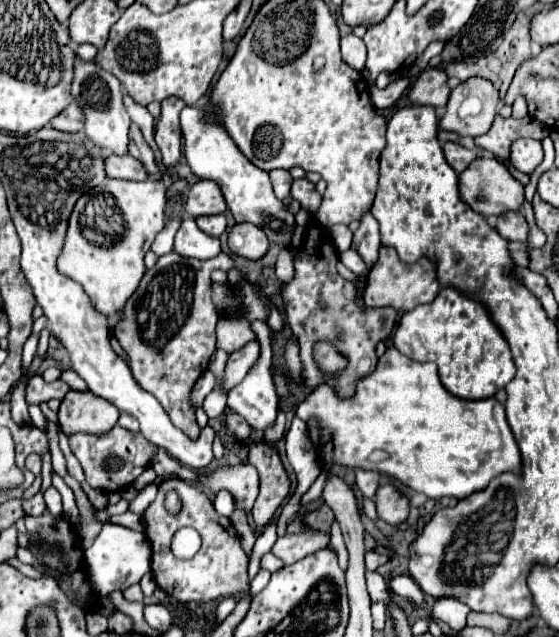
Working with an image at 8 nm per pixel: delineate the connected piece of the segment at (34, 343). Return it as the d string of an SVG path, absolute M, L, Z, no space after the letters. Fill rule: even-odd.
M32 334L28 340L26 340L26 344L24 344L24 354L22 354L22 362L24 362L24 374L22 374L22 378L26 378L26 374L28 374L28 366L30 366L30 362L32 362L32 358L34 358L34 354L36 354L36 350L38 350L38 334Z

